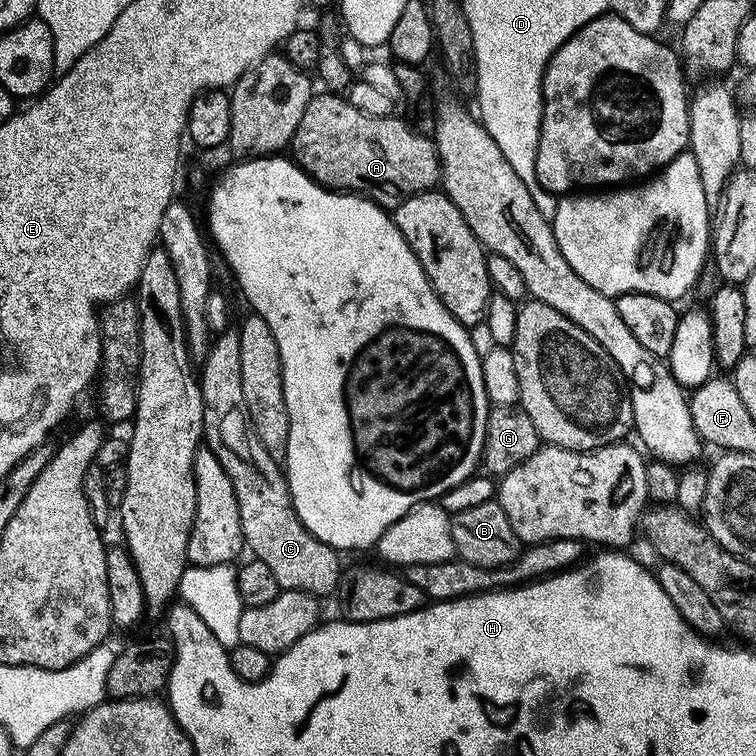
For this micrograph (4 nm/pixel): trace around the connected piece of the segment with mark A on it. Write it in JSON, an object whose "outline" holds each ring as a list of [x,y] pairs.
{"outline":[[[321,91],[319,94],[313,95],[310,106],[306,106],[306,114],[302,114],[302,122],[298,122],[298,130],[294,134],[290,145],[291,159],[295,160],[296,165],[308,175],[315,184],[321,184],[326,189],[338,192],[351,192],[358,196],[366,196],[373,200],[375,204],[379,204],[385,210],[395,210],[402,202],[406,202],[406,198],[417,196],[420,192],[431,192],[441,183],[440,174],[440,156],[436,152],[436,145],[431,139],[428,140],[420,132],[415,132],[410,125],[404,120],[399,120],[399,115],[383,116],[382,118],[374,118],[374,114],[362,114],[362,110],[358,110],[358,106],[354,106],[340,94],[333,94],[329,91]]]}

